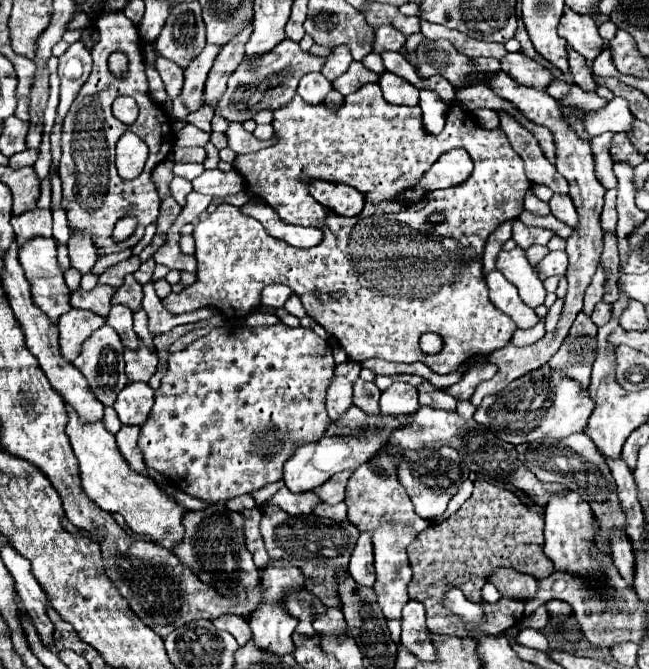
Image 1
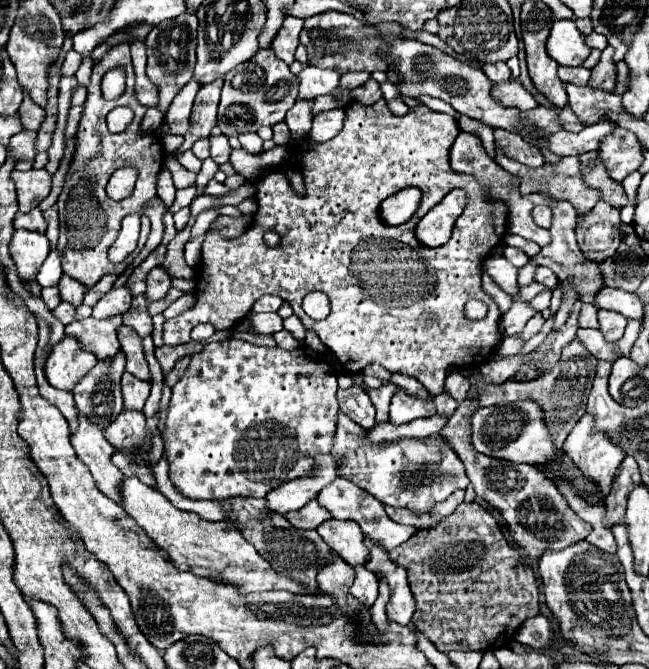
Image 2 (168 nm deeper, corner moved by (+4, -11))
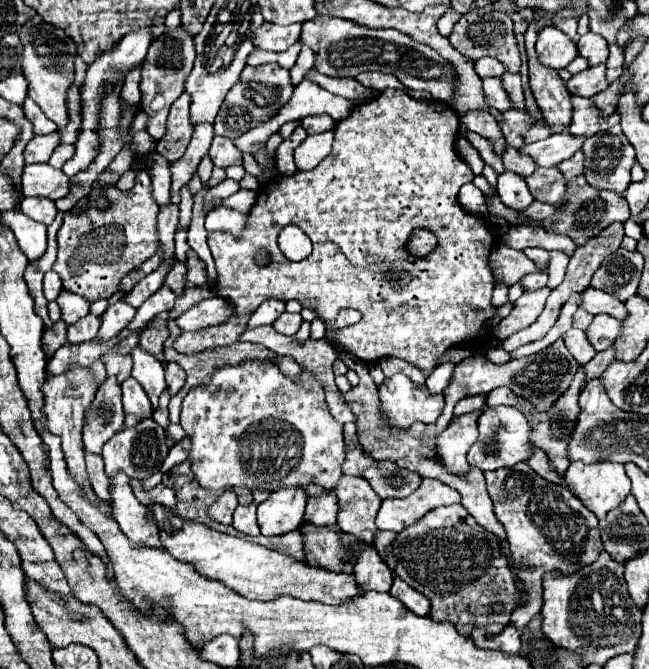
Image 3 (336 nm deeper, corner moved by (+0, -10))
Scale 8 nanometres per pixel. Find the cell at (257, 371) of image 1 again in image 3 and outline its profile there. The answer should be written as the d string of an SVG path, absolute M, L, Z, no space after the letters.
M245 359L235 365L213 367L209 383L193 387L181 407L181 427L191 439L191 471L197 483L207 491L223 491L247 487L251 491L277 491L283 487L317 483L333 489L341 479L341 463L345 459L343 425L331 415L323 383L313 371L301 369L299 377L289 377L271 361Z

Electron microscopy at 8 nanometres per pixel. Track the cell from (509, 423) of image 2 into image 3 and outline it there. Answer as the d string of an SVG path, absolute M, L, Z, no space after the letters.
M487 407L487 411L479 417L479 437L467 453L469 465L483 471L493 471L499 467L513 467L515 463L529 459L533 451L533 443L529 439L531 431L533 429L523 411L515 407Z

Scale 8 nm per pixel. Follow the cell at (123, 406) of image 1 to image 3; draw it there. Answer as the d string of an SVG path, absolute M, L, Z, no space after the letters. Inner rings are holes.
M143 419L135 427L127 427L123 431L117 431L105 445L103 445L103 459L105 459L105 473L111 477L117 471L125 471L129 477L139 479L139 475L153 475L161 469L165 457L169 453L165 431L153 421ZM159 431L159 433L157 433ZM151 433L151 435L145 435Z

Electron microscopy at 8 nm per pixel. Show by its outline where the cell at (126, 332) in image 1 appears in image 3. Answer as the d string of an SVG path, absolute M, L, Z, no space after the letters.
M139 345L131 353L133 359L133 377L141 383L141 387L147 391L153 409L157 409L157 399L161 391L165 389L165 369L163 365L147 351L143 351Z

